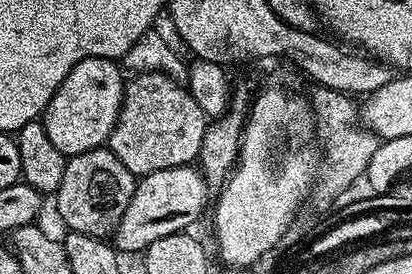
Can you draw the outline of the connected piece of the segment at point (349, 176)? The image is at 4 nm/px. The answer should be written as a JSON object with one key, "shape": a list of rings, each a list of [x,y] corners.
{"shape":[[[318,86],[316,92],[318,95],[312,98],[317,110],[316,122],[319,127],[326,126],[326,131],[323,134],[321,131],[320,134],[320,150],[324,157],[316,175],[316,194],[334,200],[352,184],[356,177],[366,173],[380,139],[370,130],[353,126],[353,122],[356,122],[356,114],[355,111],[354,114],[350,111],[355,102],[351,95],[330,90],[327,86]]]}

